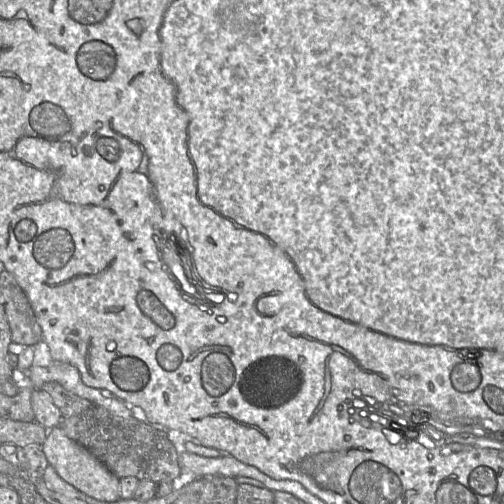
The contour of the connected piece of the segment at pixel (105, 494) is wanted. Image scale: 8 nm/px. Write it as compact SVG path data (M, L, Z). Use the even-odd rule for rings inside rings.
M61 427L48 430L46 439L41 445L49 465L67 483L84 494L102 502L116 502L120 500L119 478L110 472L96 457L80 444L70 439Z

